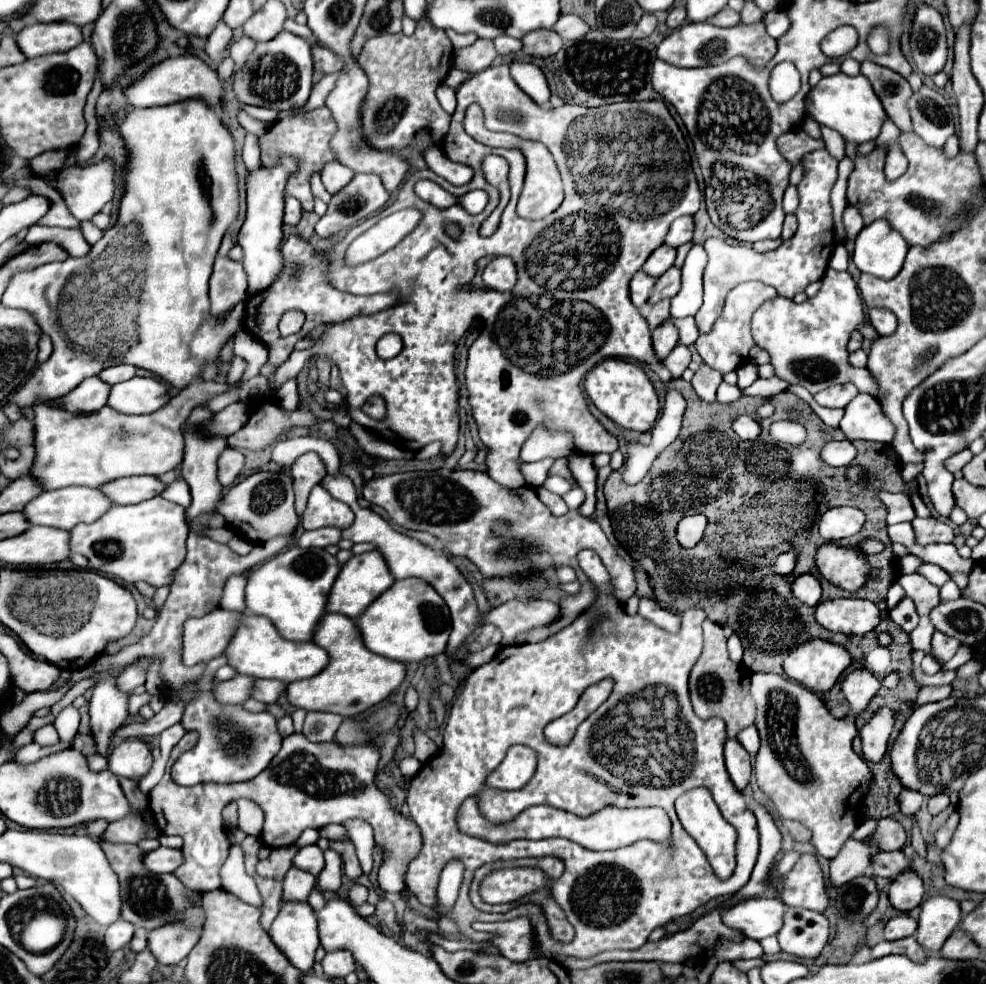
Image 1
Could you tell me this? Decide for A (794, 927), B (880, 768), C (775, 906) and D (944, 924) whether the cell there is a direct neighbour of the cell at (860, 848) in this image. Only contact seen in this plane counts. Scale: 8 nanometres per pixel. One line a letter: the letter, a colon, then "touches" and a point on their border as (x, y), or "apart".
A: apart
B: apart
C: apart
D: apart

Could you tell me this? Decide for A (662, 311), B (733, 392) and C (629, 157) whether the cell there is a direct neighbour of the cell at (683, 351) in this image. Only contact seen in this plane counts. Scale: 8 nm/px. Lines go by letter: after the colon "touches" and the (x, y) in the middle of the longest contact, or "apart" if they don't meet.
A: apart
B: apart
C: touches (667, 368)

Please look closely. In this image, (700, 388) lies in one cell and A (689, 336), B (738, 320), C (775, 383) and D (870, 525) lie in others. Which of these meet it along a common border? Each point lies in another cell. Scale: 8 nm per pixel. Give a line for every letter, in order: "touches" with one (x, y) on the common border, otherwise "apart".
A: apart
B: touches (712, 367)
C: apart
D: touches (697, 394)

